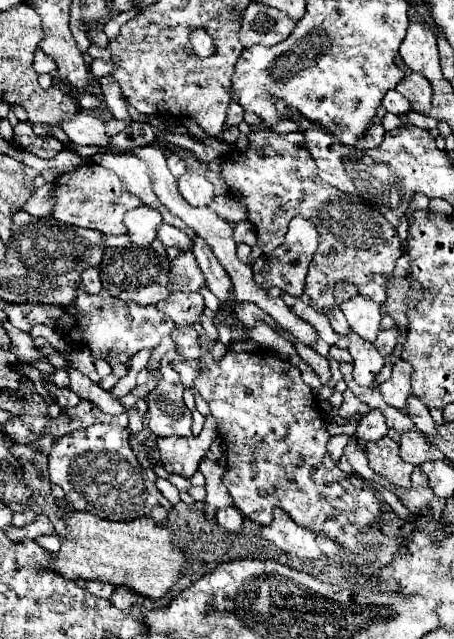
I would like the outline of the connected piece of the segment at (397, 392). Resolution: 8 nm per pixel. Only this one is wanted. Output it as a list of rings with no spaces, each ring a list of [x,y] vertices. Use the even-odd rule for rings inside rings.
[[[401,358],[393,362],[391,378],[379,384],[381,394],[389,406],[405,412],[405,402],[411,396],[411,374],[413,374],[413,366],[409,362]]]

